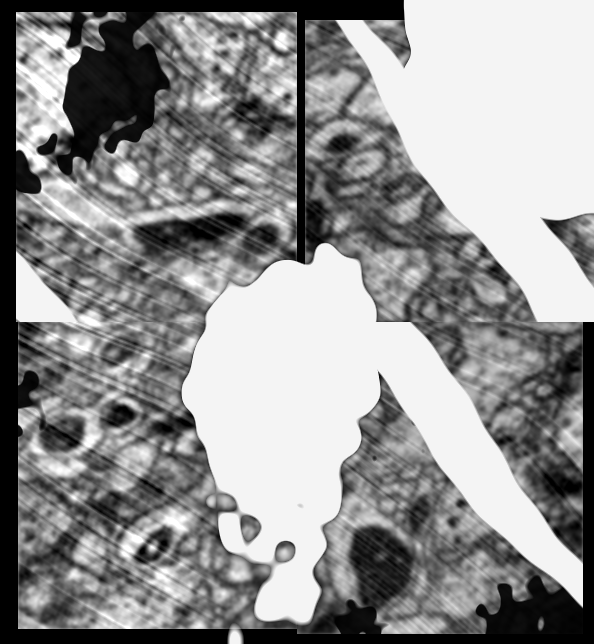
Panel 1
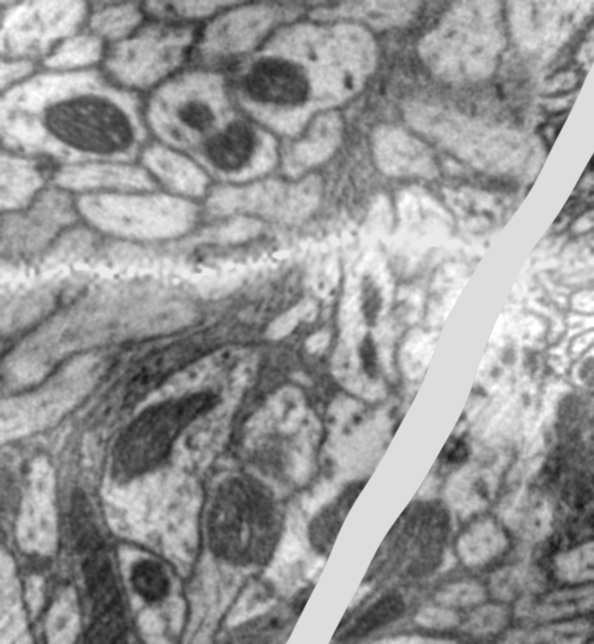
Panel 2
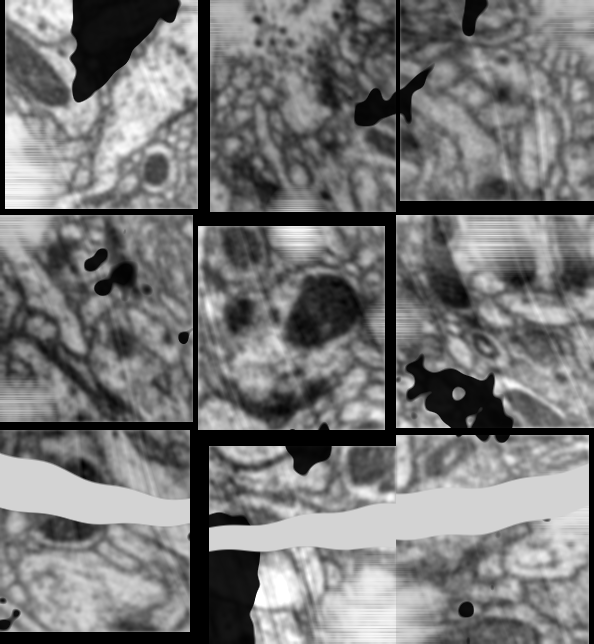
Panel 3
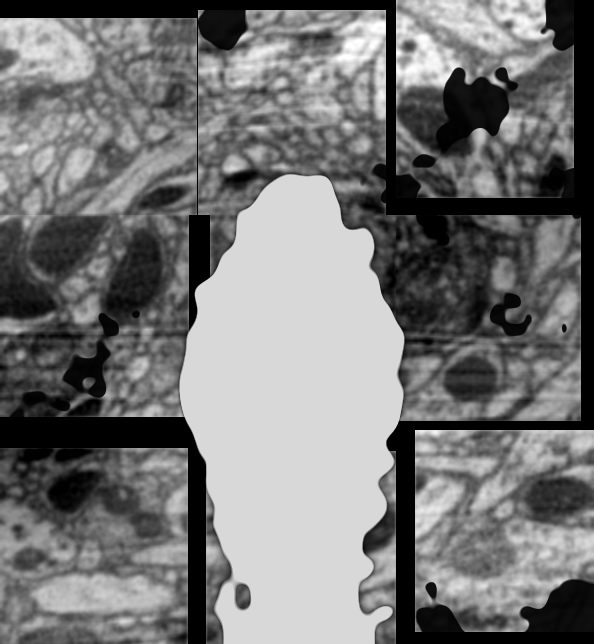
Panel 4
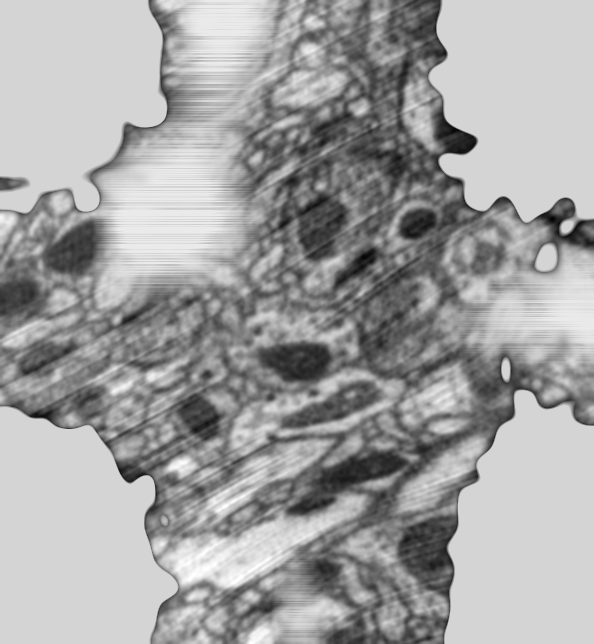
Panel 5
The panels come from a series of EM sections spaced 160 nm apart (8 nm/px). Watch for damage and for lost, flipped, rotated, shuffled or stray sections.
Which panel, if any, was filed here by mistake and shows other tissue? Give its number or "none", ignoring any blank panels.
2

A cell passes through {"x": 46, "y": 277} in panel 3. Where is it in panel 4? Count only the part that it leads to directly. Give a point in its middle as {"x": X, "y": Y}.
{"x": 508, "y": 400}

